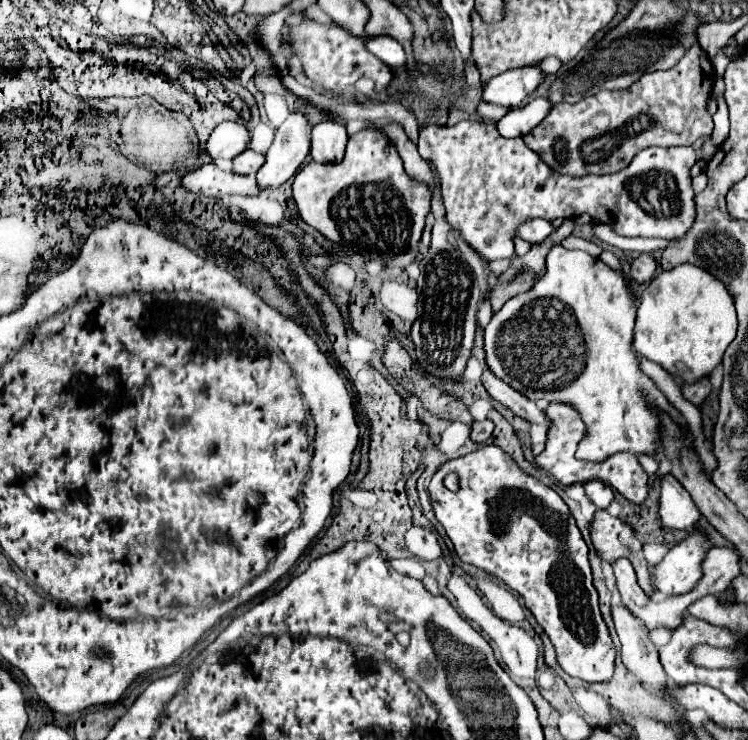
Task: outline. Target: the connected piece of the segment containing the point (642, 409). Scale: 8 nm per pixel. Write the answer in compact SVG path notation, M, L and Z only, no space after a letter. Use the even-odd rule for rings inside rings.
M559 244L559 246L553 246L551 252L547 254L547 272L543 274L543 278L537 280L529 292L519 294L513 300L509 300L497 314L493 314L491 322L485 326L487 364L503 382L513 386L517 392L525 394L529 400L535 400L535 402L541 402L541 400L543 402L565 402L565 404L571 404L573 408L577 408L577 412L581 414L581 418L587 426L585 436L583 436L583 440L579 442L579 448L577 448L577 458L581 458L581 460L603 462L603 458L609 458L617 452L631 452L635 456L641 456L641 454L655 456L657 452L661 452L661 418L659 418L659 412L667 414L671 418L671 422L675 422L681 430L685 428L685 420L681 418L681 412L665 398L665 394L655 386L655 382L647 374L643 374L643 370L639 368L639 354L633 350L633 344L631 344L637 308L639 308L639 300L631 292L631 288L627 286L627 282L623 280L623 274L619 270L609 268L599 258L593 258L593 256L581 252L581 250L567 250Z

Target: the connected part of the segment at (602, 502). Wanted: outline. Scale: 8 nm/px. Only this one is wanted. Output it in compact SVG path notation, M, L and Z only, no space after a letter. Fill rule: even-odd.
M599 480L585 482L583 488L585 488L585 496L587 496L597 508L607 508L607 506L611 504L611 500L613 500L613 490L611 490L611 486Z

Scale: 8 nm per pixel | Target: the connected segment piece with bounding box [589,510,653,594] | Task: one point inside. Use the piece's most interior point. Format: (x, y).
(613, 539)

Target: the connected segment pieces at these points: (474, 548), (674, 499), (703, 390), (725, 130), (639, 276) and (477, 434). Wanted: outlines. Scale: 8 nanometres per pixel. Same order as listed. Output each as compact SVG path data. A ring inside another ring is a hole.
M483 446L471 454L445 462L433 474L427 490L435 516L451 538L457 556L463 562L469 562L503 580L511 590L523 596L525 606L533 612L533 616L553 642L559 666L569 676L581 678L585 682L611 680L615 672L615 644L609 636L607 624L601 618L597 590L591 584L593 576L587 560L587 544L561 496L543 482L525 474L517 466L517 462L499 446ZM451 472L459 476L457 492L447 490L443 484L443 478Z
M667 474L661 480L659 506L661 506L659 514L661 514L663 524L669 528L677 528L677 530L695 526L695 522L701 516L701 512L697 510L695 502L689 496L689 492L671 474Z
M701 378L701 382L695 382L693 386L681 386L681 382L679 382L679 388L681 388L681 394L685 400L689 400L691 404L701 408L703 400L711 392L711 382L709 382L709 378Z
M719 98L719 110L713 114L713 122L715 122L715 130L711 134L711 140L715 146L721 146L723 140L729 134L729 118L727 118L727 104L723 98Z
M639 254L631 264L631 278L635 284L647 284L657 270L657 260L651 254Z
M483 420L483 422L473 422L473 428L471 428L471 440L481 444L485 442L493 432L493 422L491 420Z

